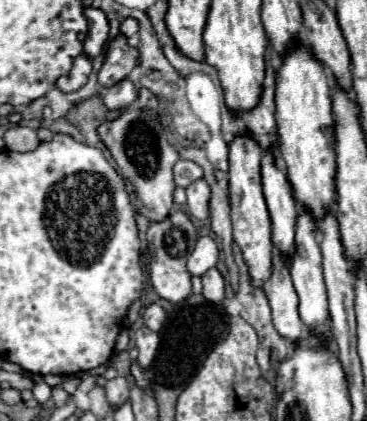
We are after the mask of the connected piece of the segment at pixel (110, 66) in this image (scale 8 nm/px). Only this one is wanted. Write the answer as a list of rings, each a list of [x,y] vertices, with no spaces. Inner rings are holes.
[[[119,34],[107,48],[105,62],[99,70],[99,84],[101,86],[113,86],[119,80],[127,78],[129,72],[137,66],[139,62],[139,50],[135,46],[129,46],[127,38]]]

